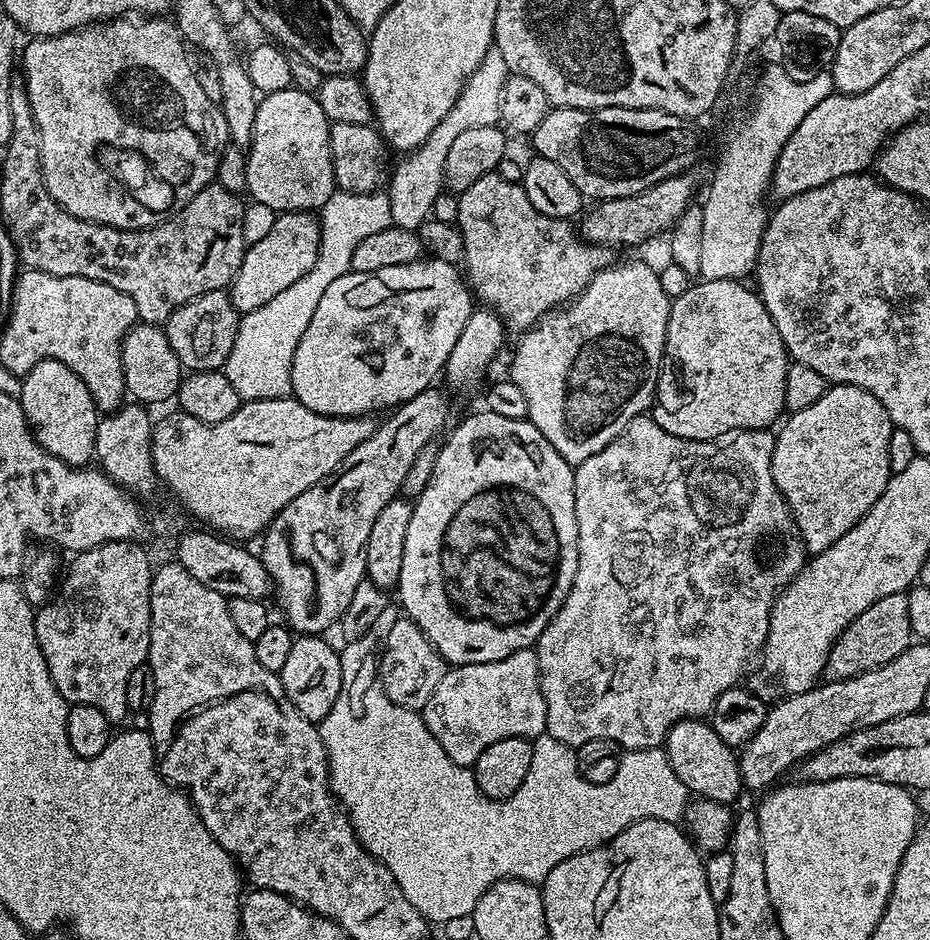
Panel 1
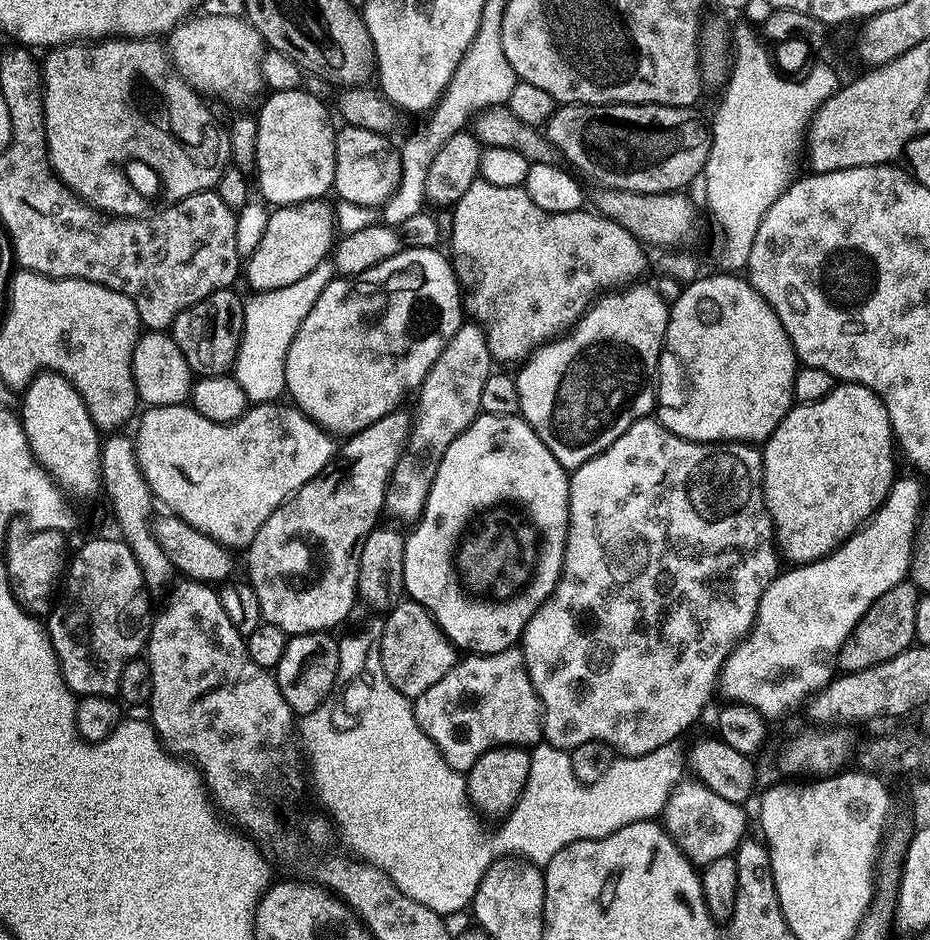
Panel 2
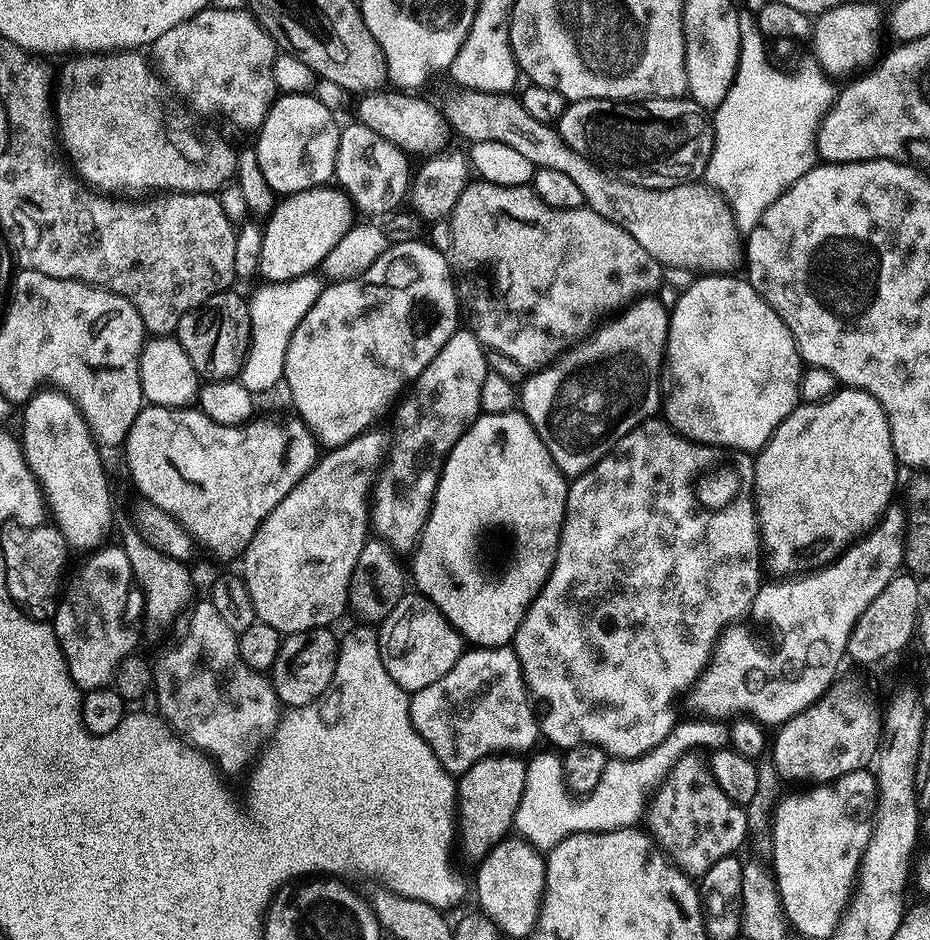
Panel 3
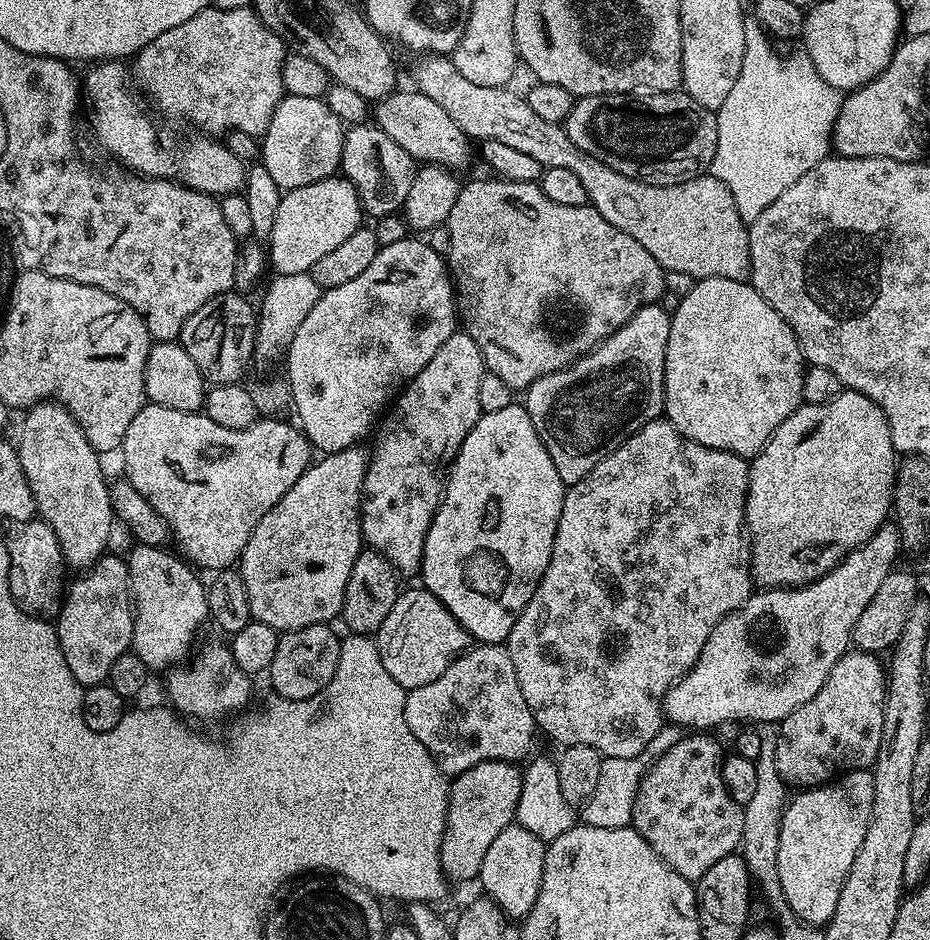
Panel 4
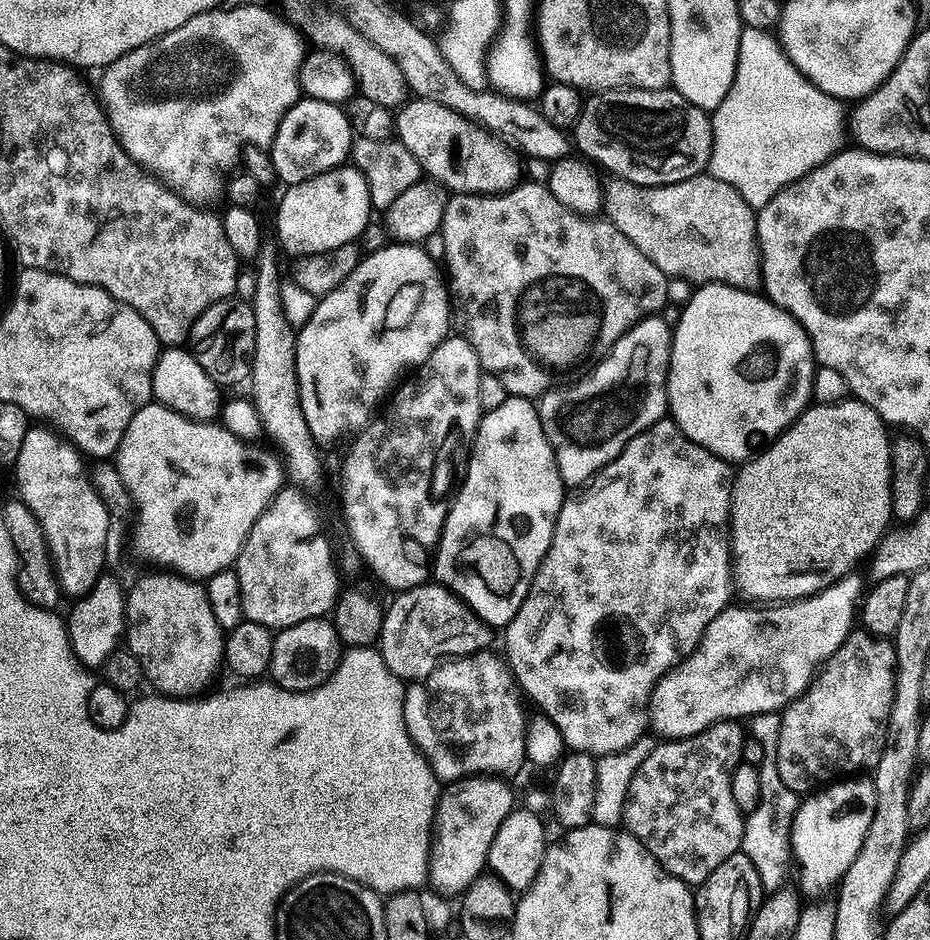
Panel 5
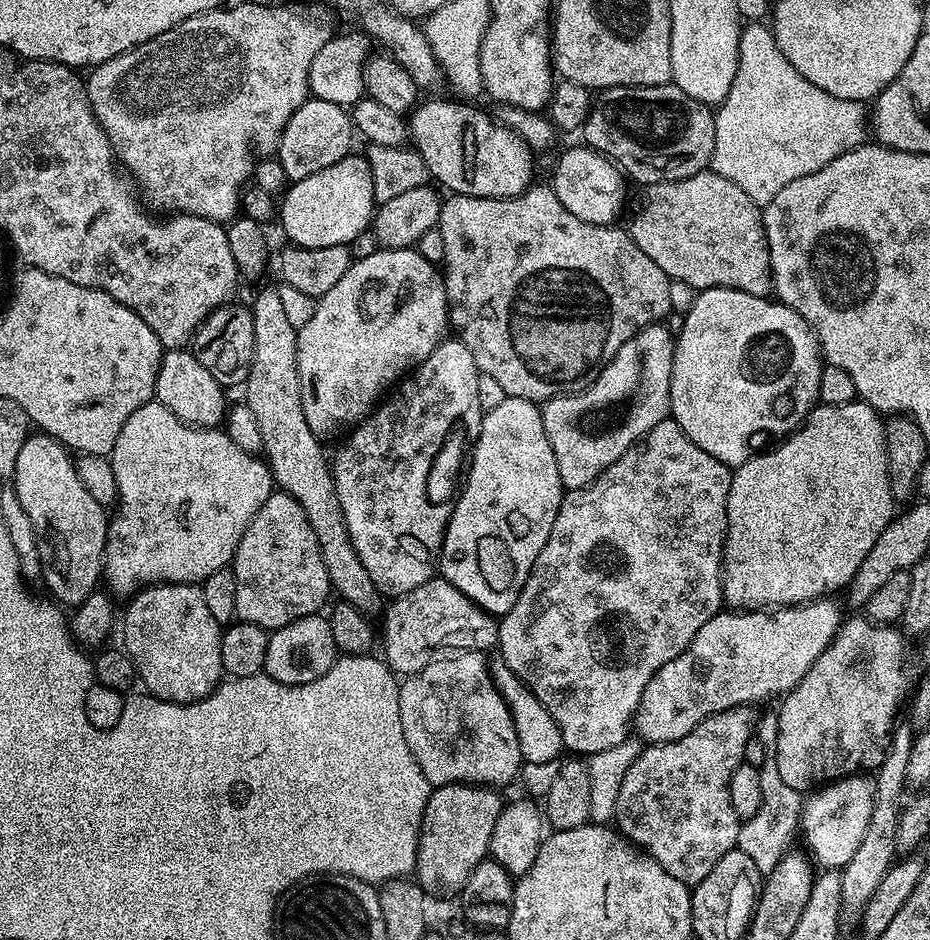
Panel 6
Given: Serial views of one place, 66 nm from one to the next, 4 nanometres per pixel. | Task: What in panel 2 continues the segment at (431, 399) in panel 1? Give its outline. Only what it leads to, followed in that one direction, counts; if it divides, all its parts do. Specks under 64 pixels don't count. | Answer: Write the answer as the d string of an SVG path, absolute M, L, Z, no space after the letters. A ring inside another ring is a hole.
M397 410L378 418L360 432L351 433L339 449L338 455L324 471L319 472L306 486L294 493L266 522L262 530L254 534L254 542L246 549L248 555L247 579L254 594L258 594L258 606L263 623L273 624L289 636L307 632L328 632L336 628L352 612L358 603L358 558L362 558L362 542L381 523L380 511L385 511L384 499L388 493L388 479L408 446L413 431L413 417L404 410Z

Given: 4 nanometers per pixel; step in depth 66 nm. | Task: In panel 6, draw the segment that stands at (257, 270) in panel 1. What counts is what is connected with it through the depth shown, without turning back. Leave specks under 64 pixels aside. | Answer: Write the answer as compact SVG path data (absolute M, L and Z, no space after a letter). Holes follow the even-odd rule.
M347 154L340 161L309 177L289 183L282 199L278 204L278 224L284 227L284 232L289 236L291 243L298 248L325 248L326 246L338 246L349 244L358 234L369 231L377 207L374 198L374 186L370 178L367 159L363 155L354 156Z

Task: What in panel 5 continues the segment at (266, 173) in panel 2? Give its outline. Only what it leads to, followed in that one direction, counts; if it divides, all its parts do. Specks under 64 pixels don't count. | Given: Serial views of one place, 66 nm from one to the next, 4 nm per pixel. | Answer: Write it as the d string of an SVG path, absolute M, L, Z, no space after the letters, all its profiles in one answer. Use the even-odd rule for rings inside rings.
M303 97L286 112L270 145L277 179L285 185L297 184L326 170L341 167L351 153L354 133L341 105Z

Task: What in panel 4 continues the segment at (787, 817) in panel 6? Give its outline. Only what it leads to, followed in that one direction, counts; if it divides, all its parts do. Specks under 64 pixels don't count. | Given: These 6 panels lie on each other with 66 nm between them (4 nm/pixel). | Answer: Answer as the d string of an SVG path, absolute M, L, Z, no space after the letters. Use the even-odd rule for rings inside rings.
M765 740L761 747L761 753L757 760L757 767L762 769L758 774L757 789L750 798L750 802L744 805L743 838L741 840L740 854L744 857L749 873L753 881L758 882L763 896L771 903L771 910L785 922L793 919L789 903L785 901L780 879L777 872L778 834L780 833L781 814L788 801L787 785L775 771L771 769L776 760L775 741Z

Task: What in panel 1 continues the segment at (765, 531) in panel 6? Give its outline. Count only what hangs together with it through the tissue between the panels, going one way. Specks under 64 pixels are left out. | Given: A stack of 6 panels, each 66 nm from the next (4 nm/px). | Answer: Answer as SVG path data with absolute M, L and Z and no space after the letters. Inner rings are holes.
M849 384L829 387L814 406L806 406L806 410L793 412L787 418L788 421L783 421L784 429L775 433L772 473L777 490L784 495L792 511L792 521L800 531L805 549L815 554L834 546L834 542L849 532L886 490L890 475L888 443L892 440L894 425L874 394Z

